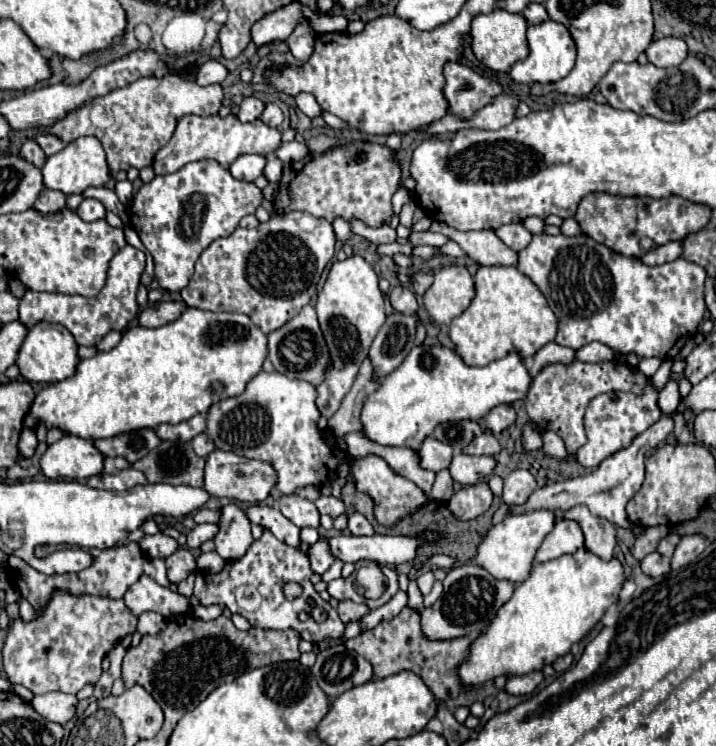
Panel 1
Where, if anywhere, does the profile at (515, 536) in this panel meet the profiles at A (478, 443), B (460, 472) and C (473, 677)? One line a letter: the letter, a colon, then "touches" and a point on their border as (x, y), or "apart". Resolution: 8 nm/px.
A: apart
B: apart
C: touches (526, 577)

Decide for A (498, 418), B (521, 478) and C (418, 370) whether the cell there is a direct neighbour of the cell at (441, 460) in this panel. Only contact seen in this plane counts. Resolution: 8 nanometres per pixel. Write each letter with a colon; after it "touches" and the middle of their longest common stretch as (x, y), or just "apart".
A: apart
B: apart
C: touches (423, 442)

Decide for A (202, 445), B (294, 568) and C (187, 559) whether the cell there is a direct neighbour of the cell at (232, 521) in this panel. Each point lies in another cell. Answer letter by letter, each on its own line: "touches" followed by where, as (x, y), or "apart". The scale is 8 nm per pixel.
A: apart
B: touches (243, 554)
C: apart

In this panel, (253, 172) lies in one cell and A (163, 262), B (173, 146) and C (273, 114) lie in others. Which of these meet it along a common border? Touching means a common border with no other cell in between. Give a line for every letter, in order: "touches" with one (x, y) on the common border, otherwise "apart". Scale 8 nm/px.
A: touches (237, 179)
B: touches (246, 153)
C: apart

